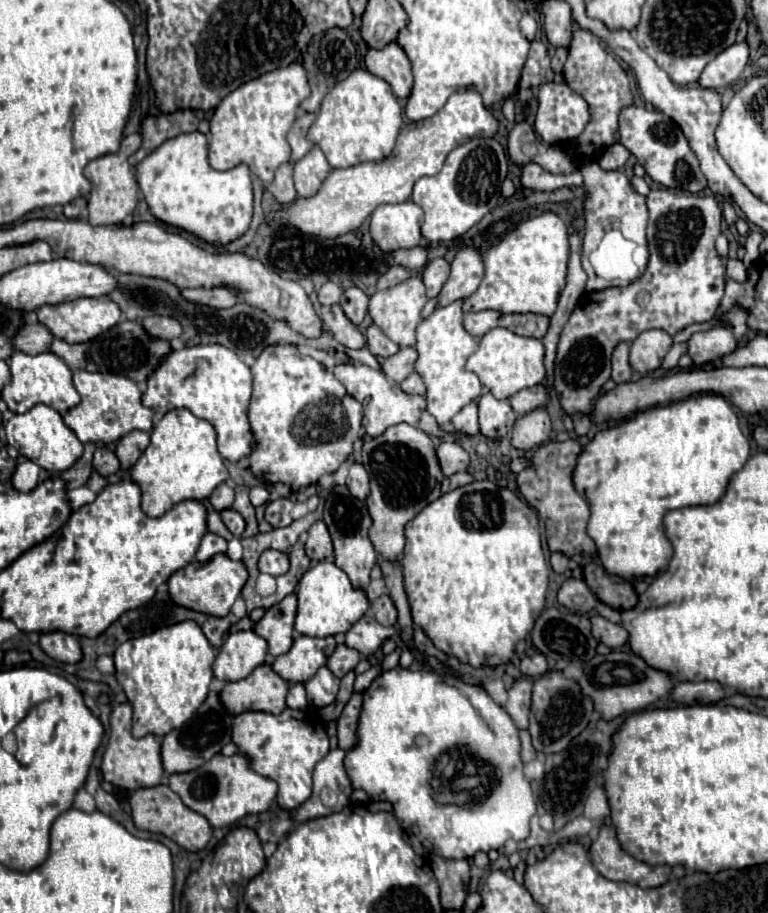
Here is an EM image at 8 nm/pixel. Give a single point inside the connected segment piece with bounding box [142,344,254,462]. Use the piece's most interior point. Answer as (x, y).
(211, 381)

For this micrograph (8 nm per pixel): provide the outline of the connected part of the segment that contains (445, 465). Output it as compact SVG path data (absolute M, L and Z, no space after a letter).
M444 440L444 442L436 448L436 454L438 454L440 468L442 468L444 476L452 476L452 474L456 474L456 472L466 472L468 464L470 464L468 452L466 452L460 444L450 442L450 440Z

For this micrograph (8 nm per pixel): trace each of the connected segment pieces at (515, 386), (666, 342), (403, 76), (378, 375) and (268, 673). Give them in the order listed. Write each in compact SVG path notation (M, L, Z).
M494 328L478 338L478 350L468 358L466 370L474 372L480 382L492 392L492 396L496 396L498 400L508 400L518 390L544 382L546 370L542 340L518 336L506 328Z
M646 330L630 344L630 366L640 374L660 368L662 358L672 346L672 338L664 330Z
M390 42L384 48L368 48L364 62L368 72L386 80L398 98L406 98L410 94L412 88L410 60L396 42Z
M338 362L334 366L326 368L328 372L332 372L346 388L346 392L356 398L356 400L370 400L368 406L364 408L364 418L362 418L362 426L366 430L368 436L380 436L386 432L386 428L394 426L394 424L412 424L414 428L420 428L428 434L440 436L444 438L446 432L436 424L436 420L426 412L426 400L424 396L410 396L406 392L400 390L398 384L394 384L394 380L388 380L384 376L382 370L375 370L364 364L354 364L354 362Z
M262 664L244 680L224 684L218 696L228 714L238 716L248 710L280 714L286 708L286 694L288 682L272 672L270 666Z

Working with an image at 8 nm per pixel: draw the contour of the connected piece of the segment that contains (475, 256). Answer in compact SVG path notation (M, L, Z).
M474 248L460 250L452 262L450 276L438 296L438 306L448 306L476 292L482 276L484 276L484 264L480 252Z

